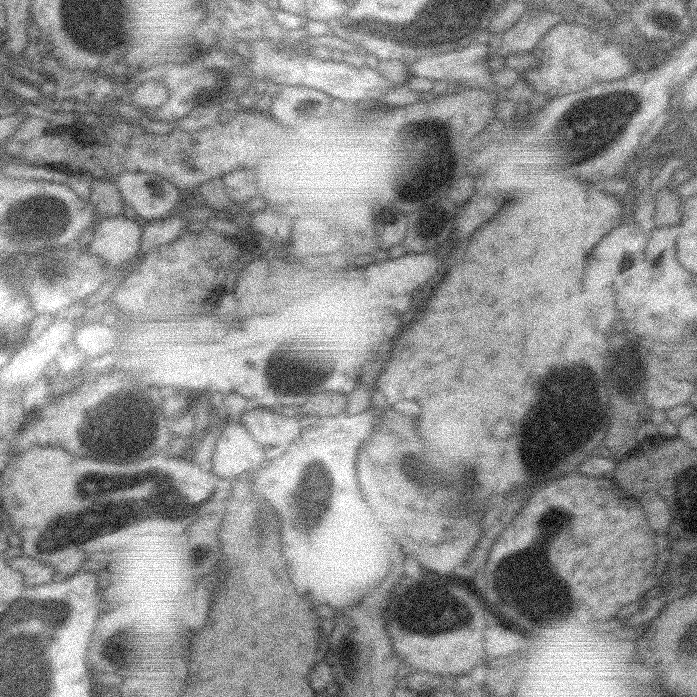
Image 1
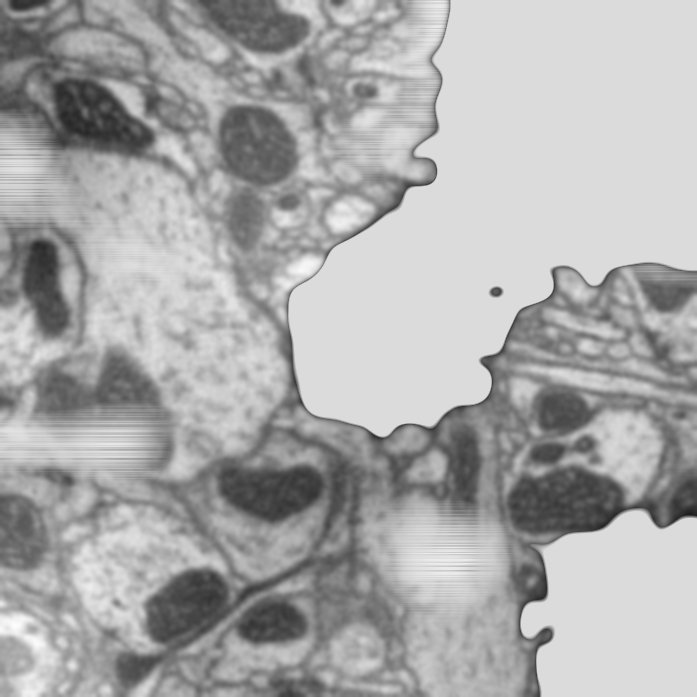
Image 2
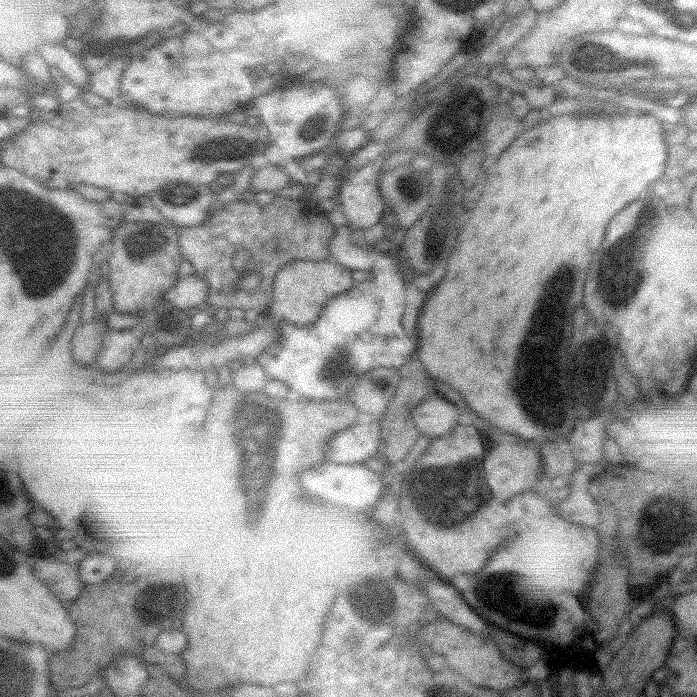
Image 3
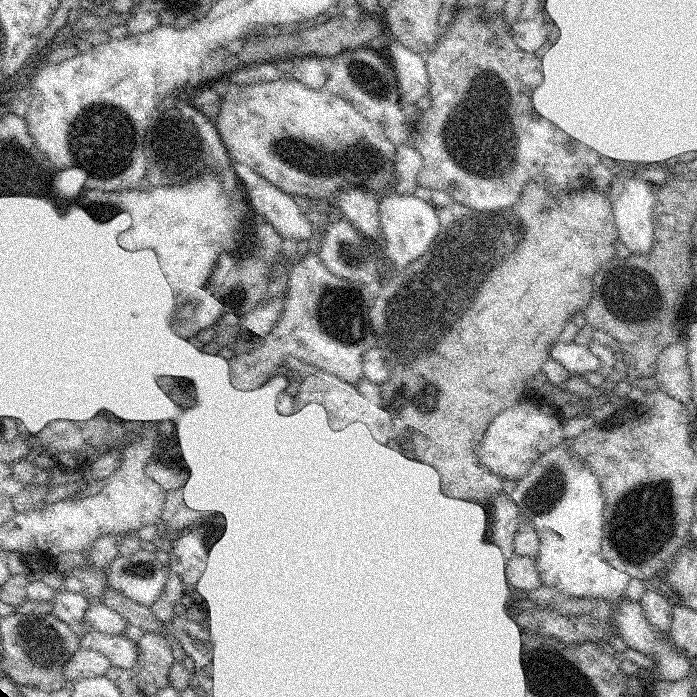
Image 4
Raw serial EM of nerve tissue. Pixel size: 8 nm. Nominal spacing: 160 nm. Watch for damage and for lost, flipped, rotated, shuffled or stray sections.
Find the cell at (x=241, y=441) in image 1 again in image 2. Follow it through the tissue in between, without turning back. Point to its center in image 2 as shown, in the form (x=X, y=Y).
(x=433, y=468)

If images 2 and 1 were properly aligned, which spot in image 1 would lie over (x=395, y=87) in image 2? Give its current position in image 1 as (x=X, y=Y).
(x=292, y=90)

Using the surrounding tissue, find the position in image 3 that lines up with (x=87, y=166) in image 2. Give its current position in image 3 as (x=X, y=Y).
(x=608, y=147)

